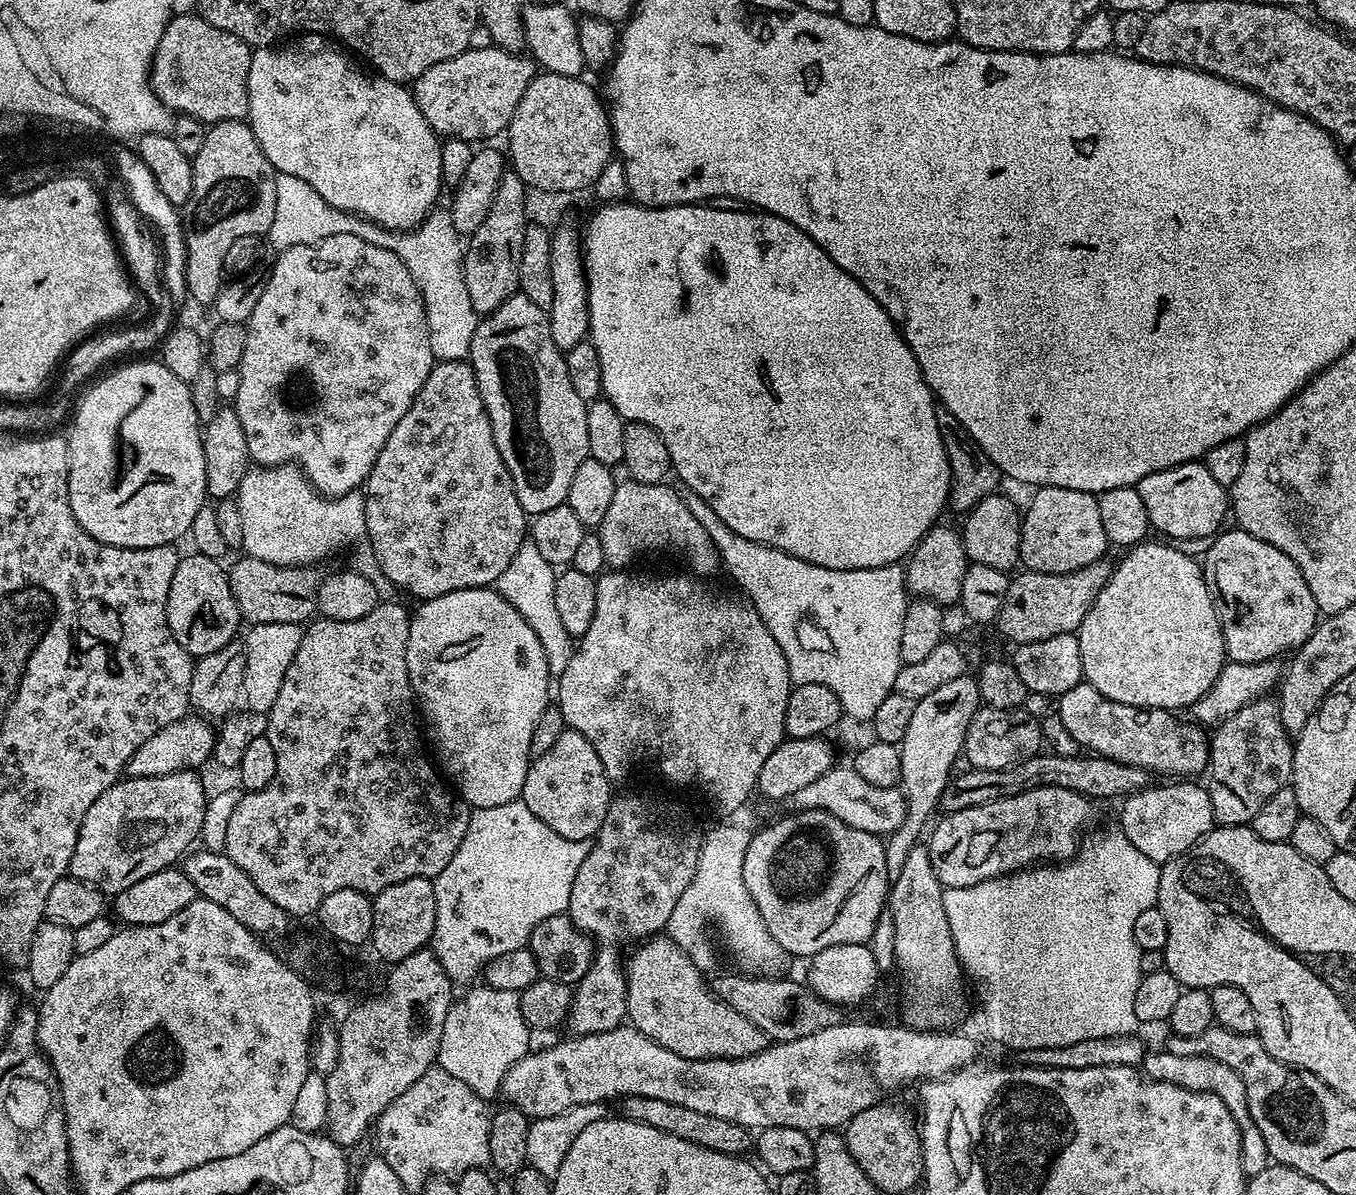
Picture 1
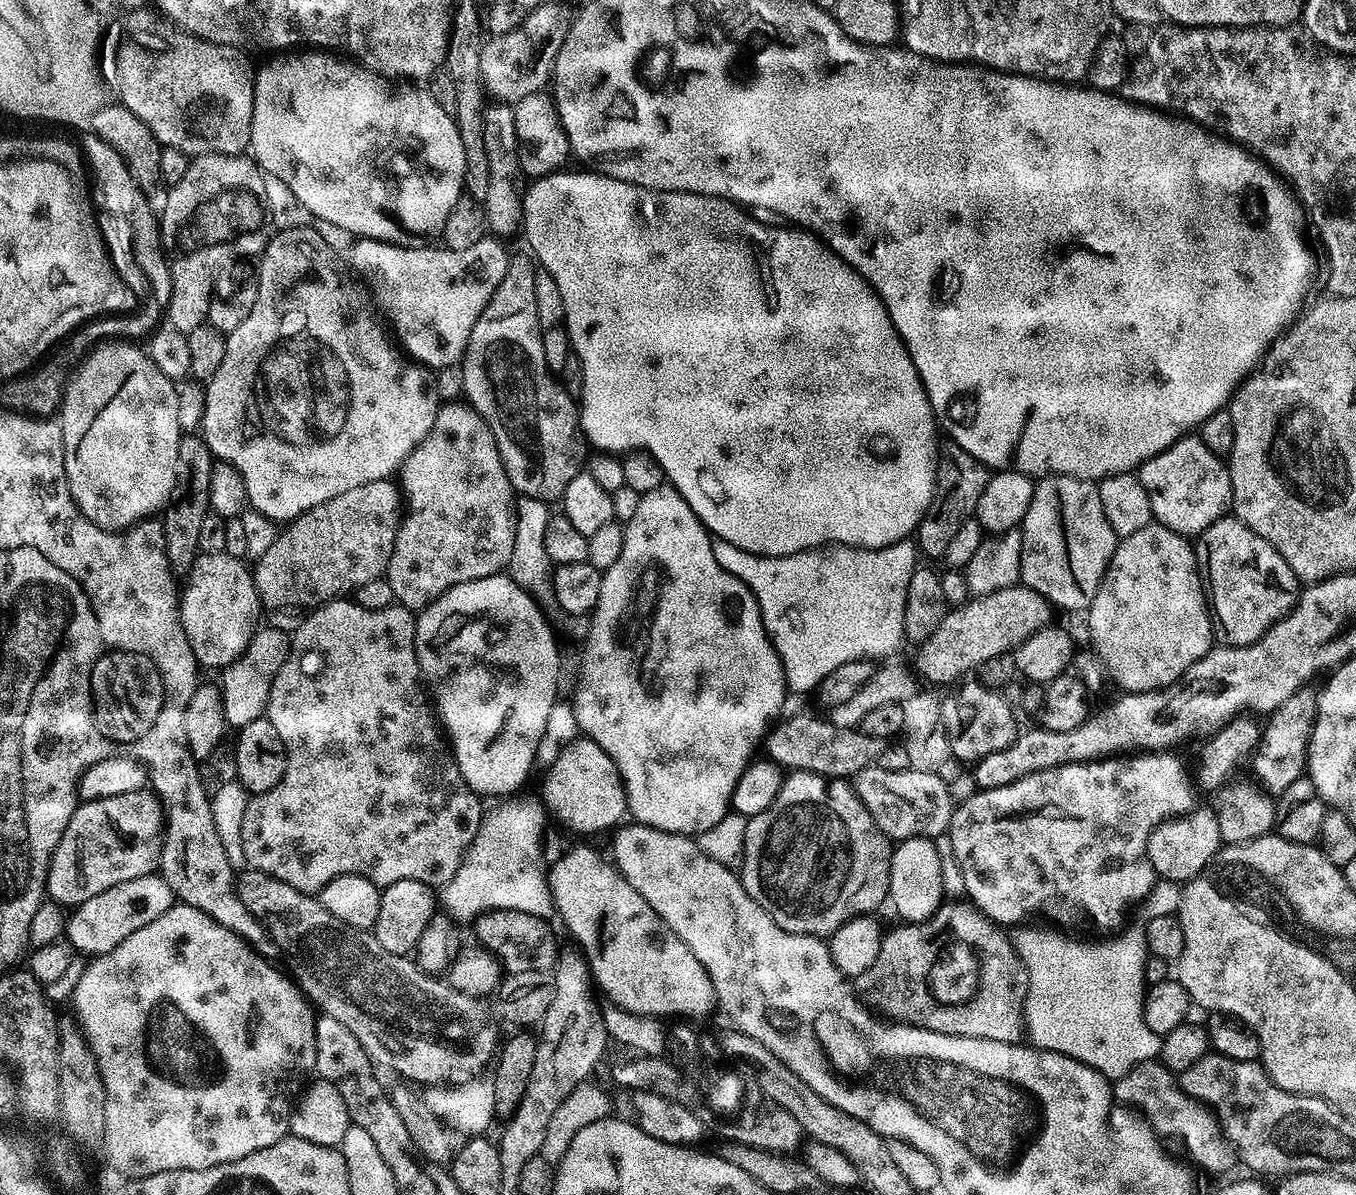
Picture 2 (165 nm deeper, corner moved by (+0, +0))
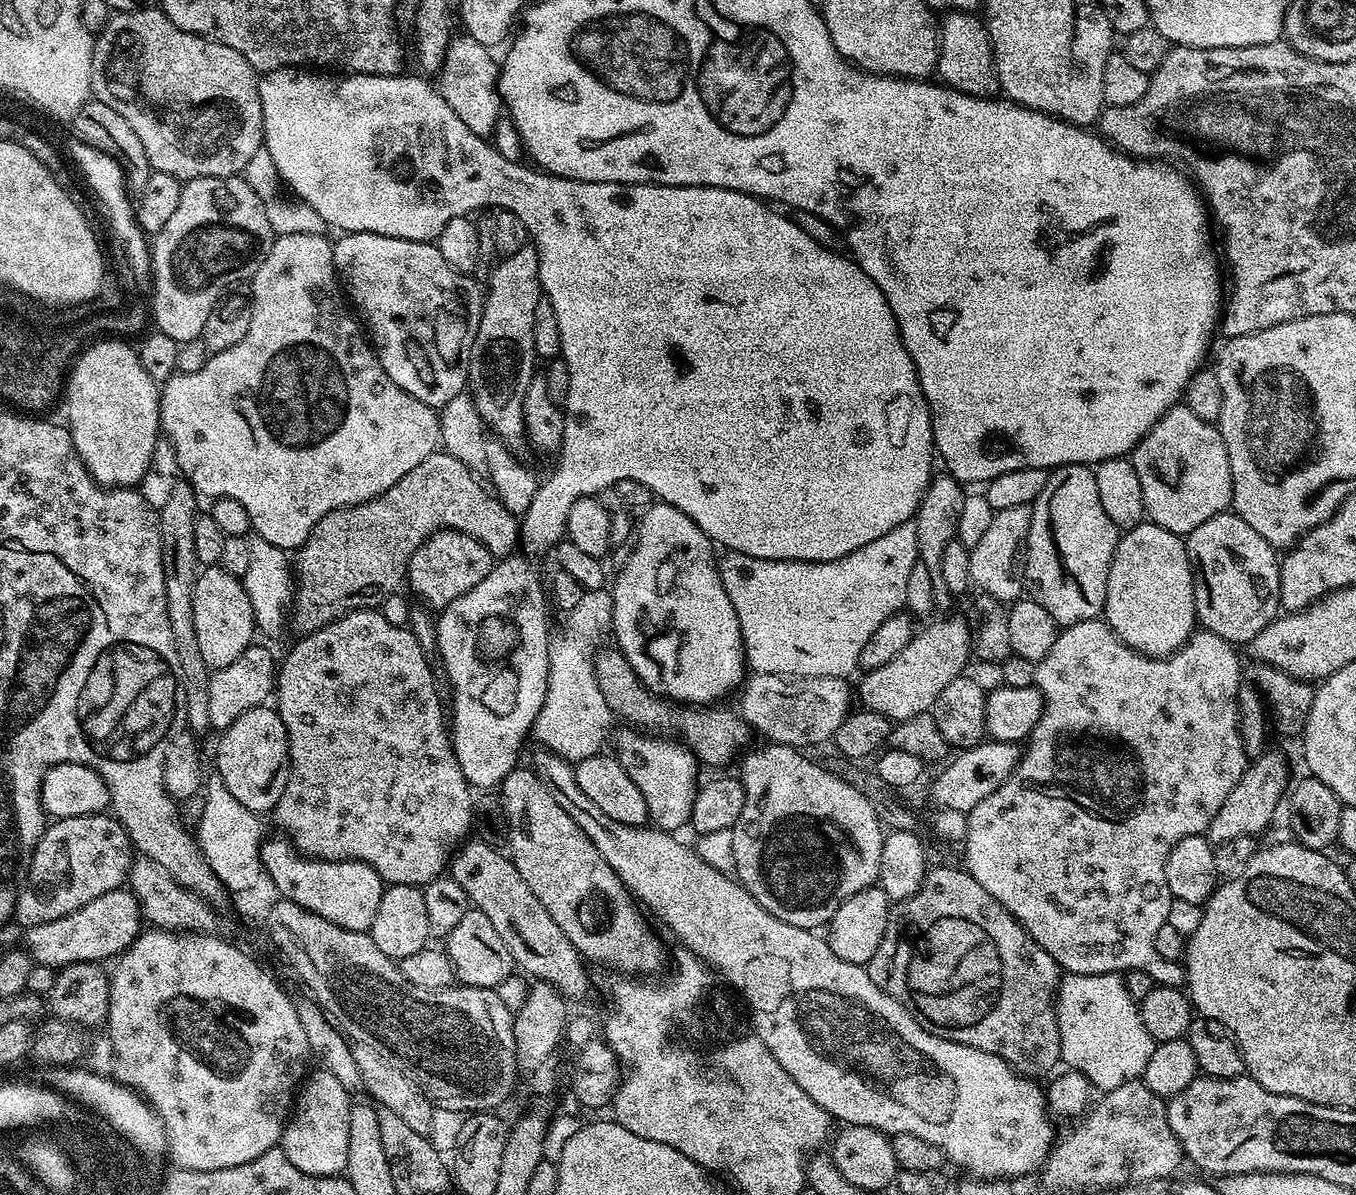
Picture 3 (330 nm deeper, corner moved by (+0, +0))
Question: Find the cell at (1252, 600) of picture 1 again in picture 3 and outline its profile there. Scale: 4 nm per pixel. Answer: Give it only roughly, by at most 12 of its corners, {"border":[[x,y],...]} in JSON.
{"border":[[1235,511],[1186,537],[1196,619],[1251,645],[1281,611],[1277,549]]}

